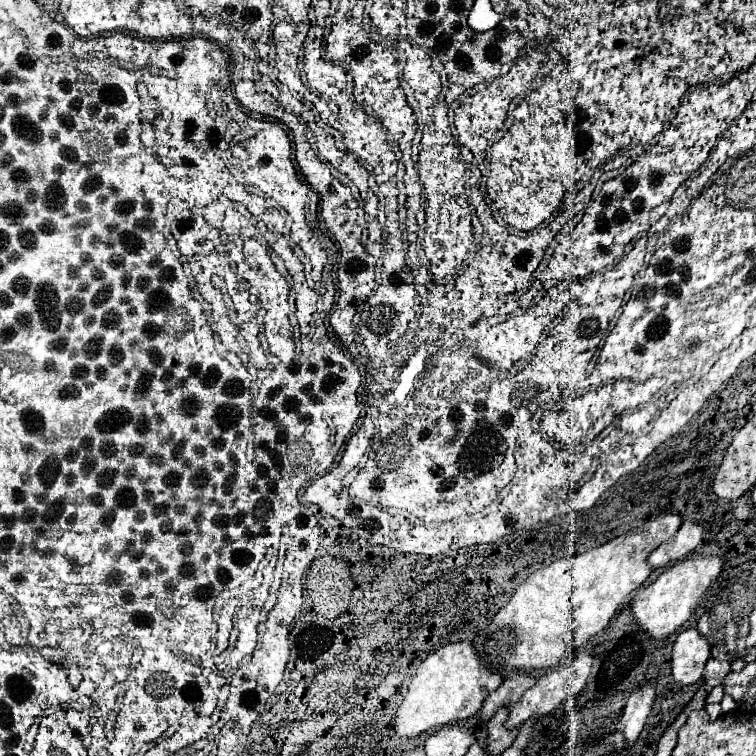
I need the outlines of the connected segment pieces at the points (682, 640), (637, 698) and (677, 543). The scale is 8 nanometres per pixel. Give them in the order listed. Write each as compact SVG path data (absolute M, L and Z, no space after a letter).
M696 628L678 634L672 648L672 676L676 682L688 686L702 678L704 666L710 658L710 644Z
M652 684L642 686L630 694L626 708L624 708L624 714L622 714L622 720L618 724L620 732L624 732L628 744L634 744L638 734L642 732L642 728L644 728L650 712L652 712L654 698L656 698L656 690Z
M684 520L682 528L670 540L662 542L648 556L648 562L654 568L662 568L662 566L682 560L686 554L690 554L702 542L702 534L704 534L704 528L700 524L696 524L694 520Z

